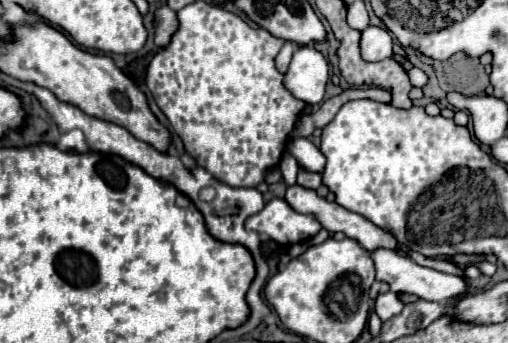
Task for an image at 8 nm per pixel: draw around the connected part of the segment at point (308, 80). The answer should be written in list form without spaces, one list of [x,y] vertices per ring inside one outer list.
[[[294,46],[294,56],[288,72],[284,74],[284,86],[302,102],[314,106],[324,98],[324,86],[328,82],[328,60],[314,46]]]

